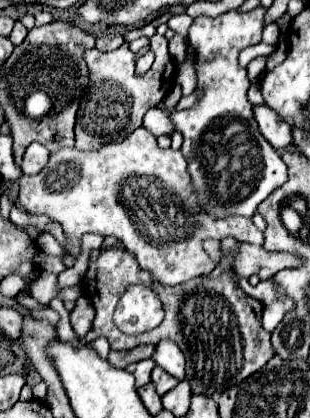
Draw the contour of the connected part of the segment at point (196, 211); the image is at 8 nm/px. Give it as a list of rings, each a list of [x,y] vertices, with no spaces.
[[[143,126],[133,130],[123,142],[105,144],[99,150],[83,152],[75,146],[63,146],[49,156],[45,168],[35,176],[19,178],[19,202],[29,214],[45,214],[51,220],[63,226],[67,236],[67,244],[73,254],[80,254],[80,238],[87,232],[99,234],[103,238],[113,236],[121,242],[121,246],[131,252],[143,270],[153,272],[153,278],[163,286],[175,286],[187,282],[195,276],[207,276],[215,264],[209,254],[203,250],[205,238],[223,240],[227,236],[237,238],[239,242],[263,244],[263,232],[259,232],[251,218],[243,216],[227,216],[213,218],[209,216],[197,202],[195,188],[191,184],[191,176],[187,172],[187,160],[181,150],[159,148],[155,136],[147,132]]]

